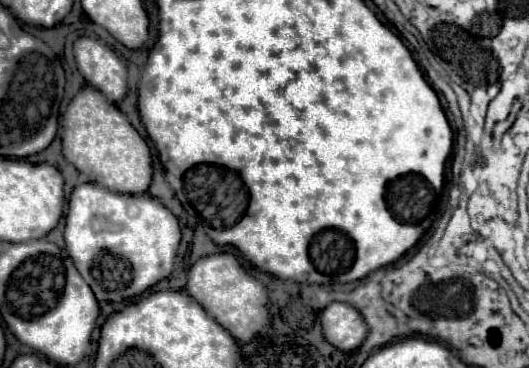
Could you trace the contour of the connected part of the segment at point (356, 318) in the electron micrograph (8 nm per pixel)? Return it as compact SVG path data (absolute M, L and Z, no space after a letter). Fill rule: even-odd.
M330 303L320 313L324 337L340 351L354 351L366 339L366 323L362 315L348 303Z

